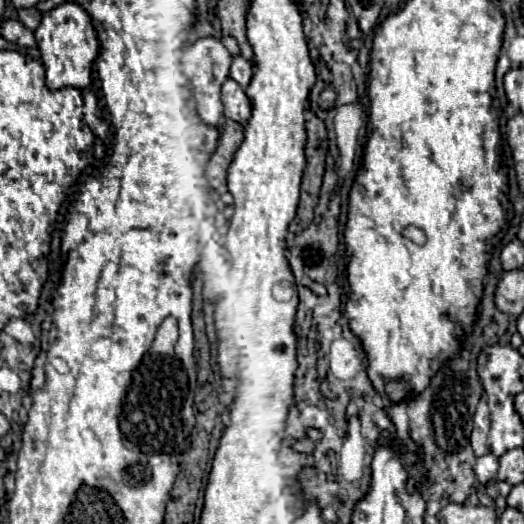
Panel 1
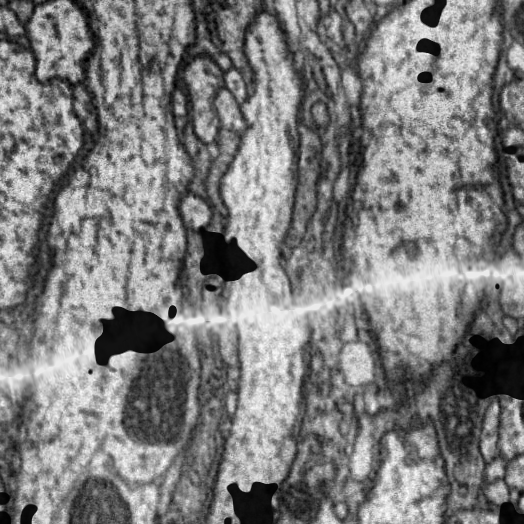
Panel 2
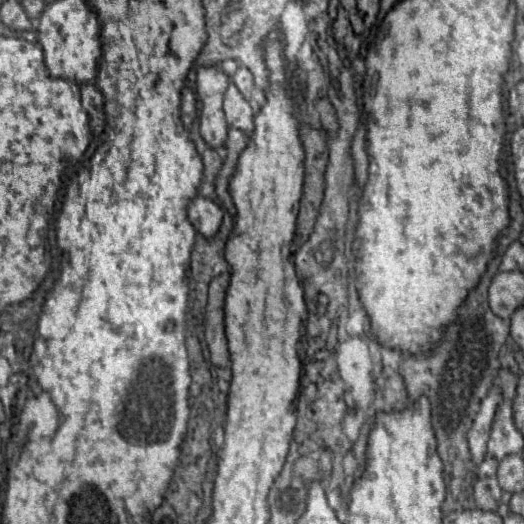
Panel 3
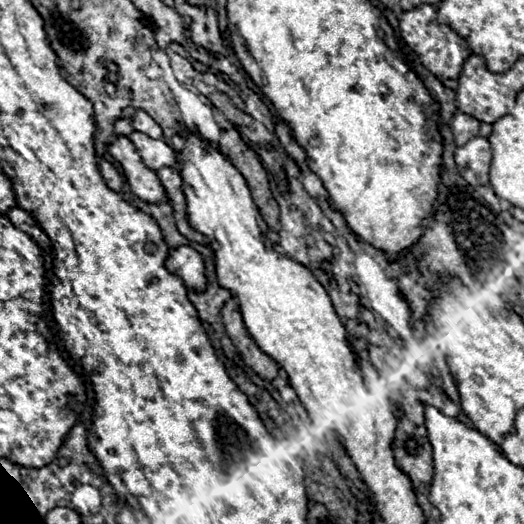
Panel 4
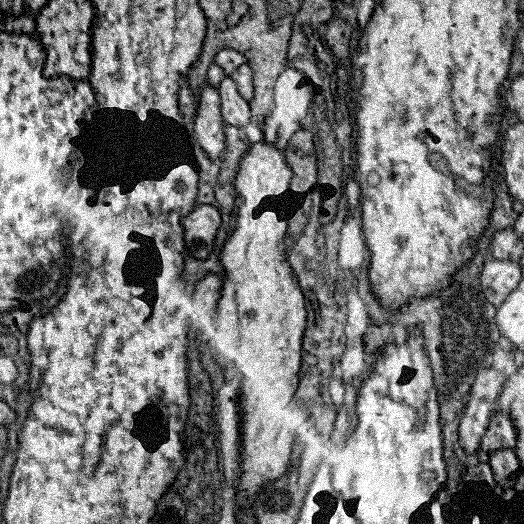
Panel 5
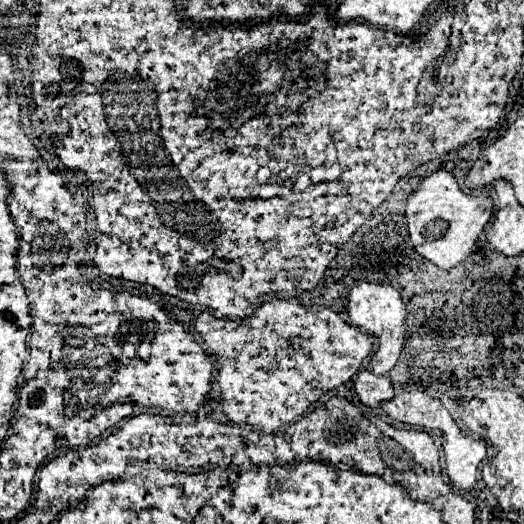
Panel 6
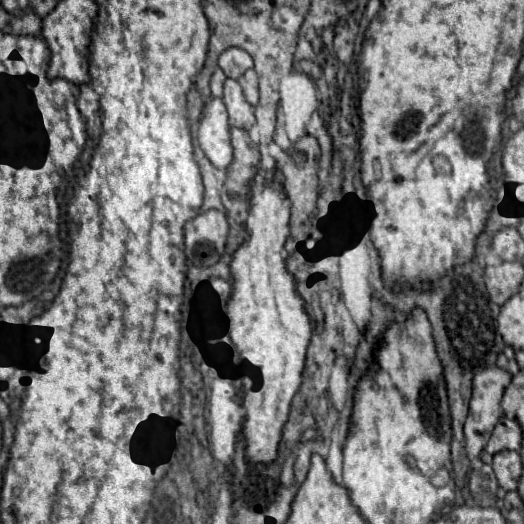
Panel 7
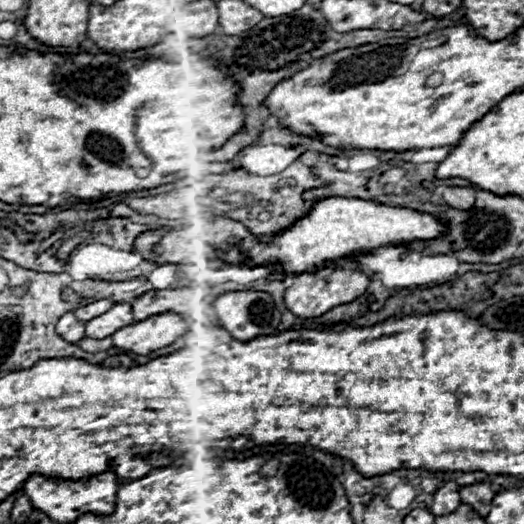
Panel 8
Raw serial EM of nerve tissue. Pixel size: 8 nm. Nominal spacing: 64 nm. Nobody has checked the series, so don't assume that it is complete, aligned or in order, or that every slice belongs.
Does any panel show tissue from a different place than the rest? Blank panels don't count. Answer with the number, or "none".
6

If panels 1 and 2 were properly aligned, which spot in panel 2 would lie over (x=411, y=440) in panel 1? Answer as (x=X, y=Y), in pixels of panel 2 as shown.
(x=421, y=447)

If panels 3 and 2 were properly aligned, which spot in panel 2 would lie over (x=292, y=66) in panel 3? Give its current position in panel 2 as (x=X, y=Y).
(x=284, y=68)

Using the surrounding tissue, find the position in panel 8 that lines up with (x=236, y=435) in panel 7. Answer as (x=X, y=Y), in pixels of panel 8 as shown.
(x=436, y=252)

